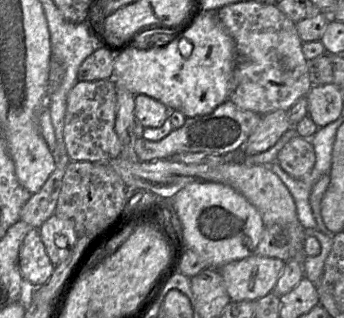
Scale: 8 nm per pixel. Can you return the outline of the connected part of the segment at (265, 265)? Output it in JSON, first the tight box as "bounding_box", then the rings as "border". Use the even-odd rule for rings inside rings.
{"bounding_box":[218,253,285,301],"border":[[[254,253],[224,264],[218,269],[231,301],[256,301],[274,292],[285,264],[281,259]]]}

